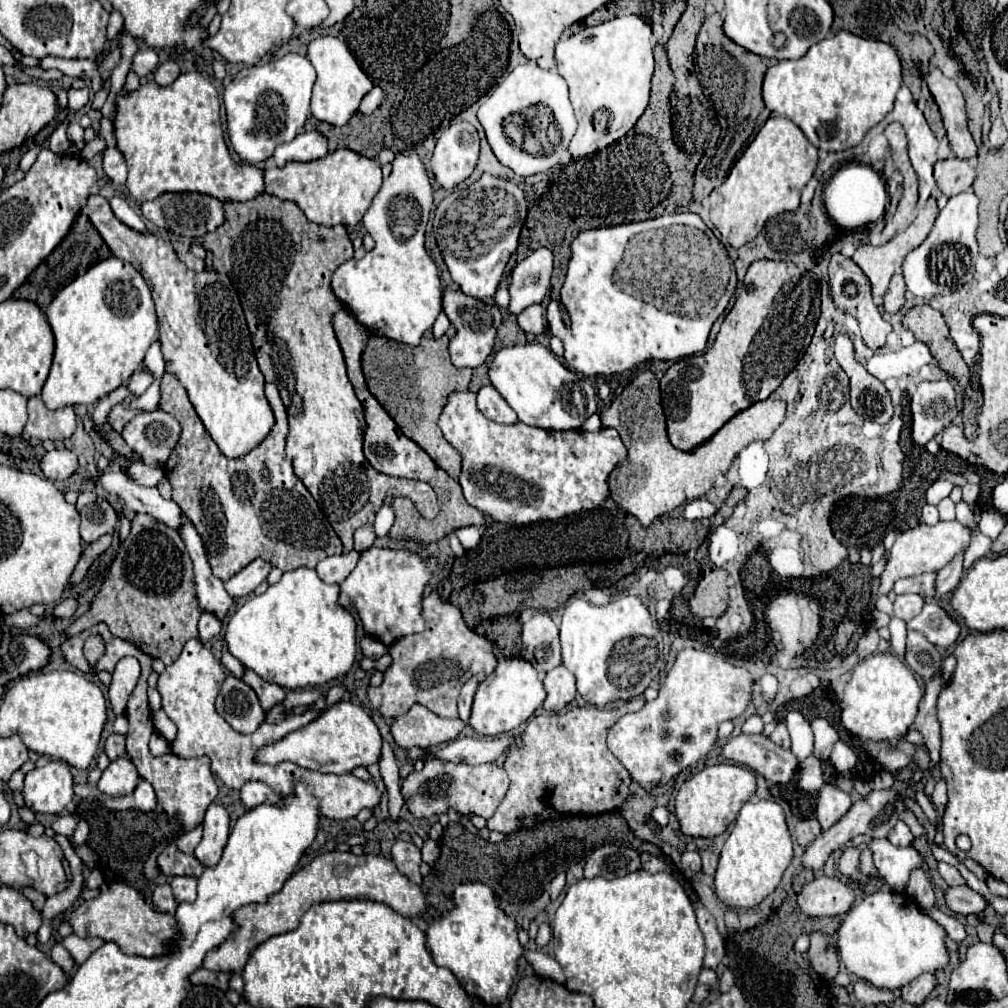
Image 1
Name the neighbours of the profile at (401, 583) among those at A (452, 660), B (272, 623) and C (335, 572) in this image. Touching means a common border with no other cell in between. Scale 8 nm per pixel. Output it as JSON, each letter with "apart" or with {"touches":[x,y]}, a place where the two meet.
{"A":{"touches":[415,632]},"B":{"touches":[339,600]},"C":{"touches":[353,569]}}

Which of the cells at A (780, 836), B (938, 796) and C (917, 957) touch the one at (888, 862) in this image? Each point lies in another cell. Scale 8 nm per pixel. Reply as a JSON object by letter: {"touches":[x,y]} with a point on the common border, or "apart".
{"A":"apart","B":"apart","C":{"touches":[894,889]}}

